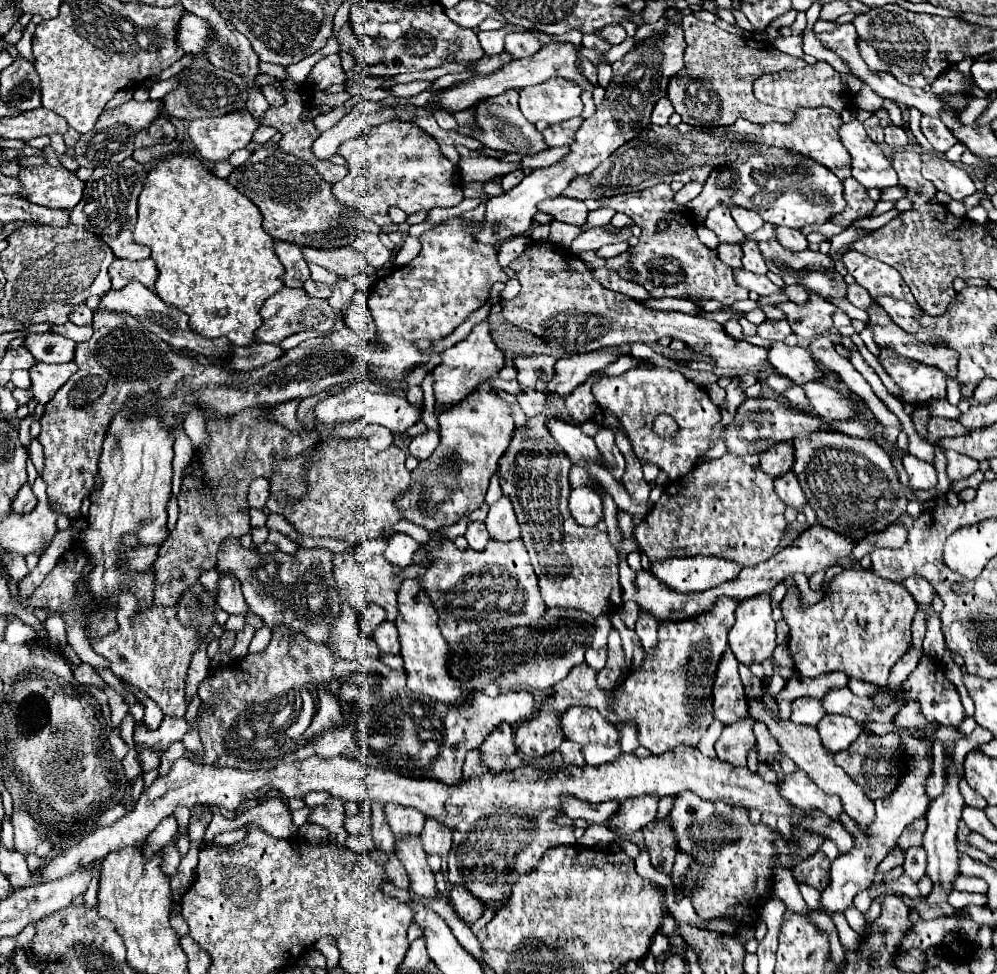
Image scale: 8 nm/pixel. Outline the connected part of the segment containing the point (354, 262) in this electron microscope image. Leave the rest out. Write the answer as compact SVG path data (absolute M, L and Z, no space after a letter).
M301 248L305 258L309 262L315 262L327 270L333 270L335 274L343 276L355 276L355 274L377 274L379 268L373 268L371 264L361 258L361 252L353 252L353 248L339 248L339 250L317 250L317 248Z

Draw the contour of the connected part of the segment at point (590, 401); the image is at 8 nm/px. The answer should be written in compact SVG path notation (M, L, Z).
M589 378L587 382L583 382L581 386L577 386L573 390L573 394L565 400L565 408L571 414L571 422L573 424L583 424L585 420L591 420L595 410L599 408L599 404L595 404L595 398L591 394L591 386L597 382L599 378Z

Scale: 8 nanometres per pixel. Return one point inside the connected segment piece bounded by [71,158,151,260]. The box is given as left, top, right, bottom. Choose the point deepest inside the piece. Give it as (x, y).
(108, 208)

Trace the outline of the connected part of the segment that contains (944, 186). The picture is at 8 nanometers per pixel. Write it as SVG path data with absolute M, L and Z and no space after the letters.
M923 154L921 160L923 160L921 172L923 172L925 180L929 180L937 190L947 192L951 196L951 200L963 202L967 196L977 192L973 180L967 176L967 172L961 166L951 164L945 156Z

